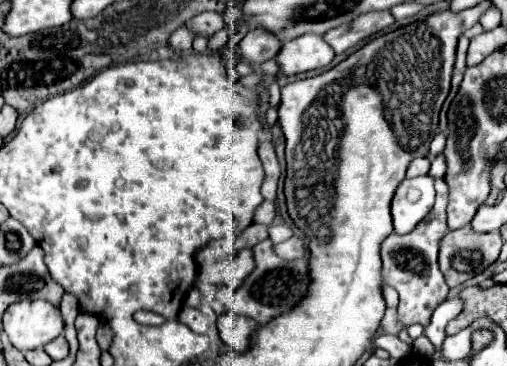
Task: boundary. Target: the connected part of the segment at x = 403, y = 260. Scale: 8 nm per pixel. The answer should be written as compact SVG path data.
M436 179L434 187L436 187L436 203L432 211L408 235L390 233L382 243L382 279L386 285L394 287L400 295L398 321L404 327L414 323L426 325L432 311L448 297L448 285L444 281L442 271L438 269L438 243L448 231L446 227L448 187L442 179Z

